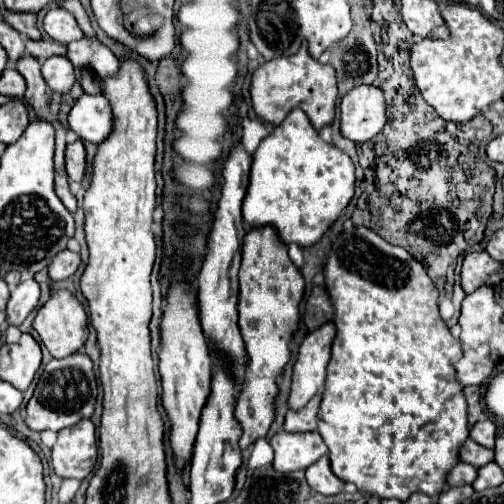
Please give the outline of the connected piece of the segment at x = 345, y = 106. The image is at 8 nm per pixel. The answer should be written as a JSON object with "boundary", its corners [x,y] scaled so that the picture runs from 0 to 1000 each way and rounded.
{"boundary":[[[714,169],[679,192],[675,260],[702,284],[722,284],[766,248],[762,181],[742,169]]]}

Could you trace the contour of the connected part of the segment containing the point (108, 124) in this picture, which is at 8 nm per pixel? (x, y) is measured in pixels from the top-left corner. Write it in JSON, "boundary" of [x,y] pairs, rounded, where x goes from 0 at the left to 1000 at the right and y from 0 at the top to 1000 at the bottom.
{"boundary":[[[167,185],[135,224],[135,248],[163,280],[179,284],[202,284],[210,280],[226,260],[226,236],[222,236],[222,212],[214,196],[194,188]]]}

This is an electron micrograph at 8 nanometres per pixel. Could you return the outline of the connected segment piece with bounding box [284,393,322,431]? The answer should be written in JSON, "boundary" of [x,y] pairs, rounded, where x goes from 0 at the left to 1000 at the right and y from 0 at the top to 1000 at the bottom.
{"boundary":[[[639,780],[623,784],[607,808],[591,812],[591,815],[571,815],[567,819],[567,839],[563,851],[567,855],[623,855],[627,839],[631,839],[631,808],[639,796]]]}

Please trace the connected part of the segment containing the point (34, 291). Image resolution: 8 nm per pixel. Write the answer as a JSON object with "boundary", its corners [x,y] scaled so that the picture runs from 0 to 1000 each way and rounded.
{"boundary":[[[52,554],[44,558],[28,577],[24,589],[16,597],[16,645],[36,649],[75,605],[75,589],[79,589],[79,569],[67,554]]]}

